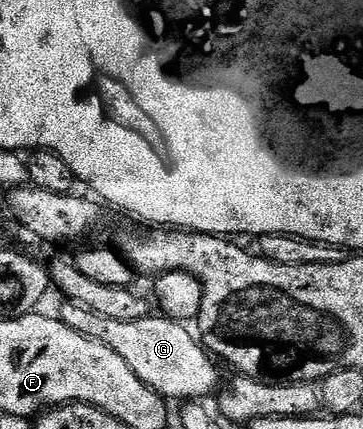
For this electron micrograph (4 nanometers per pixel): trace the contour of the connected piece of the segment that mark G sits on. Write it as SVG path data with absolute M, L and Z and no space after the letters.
M64 302L62 306L63 308L57 311L57 318L66 327L81 333L86 339L101 341L105 345L105 349L113 349L113 353L117 353L117 357L121 357L121 361L125 361L125 365L129 365L129 369L133 369L133 373L137 373L137 377L141 377L143 384L150 391L156 391L162 395L164 400L203 401L206 400L206 395L211 395L214 391L216 394L221 383L219 371L215 368L217 366L216 360L212 358L207 348L192 332L192 336L187 332L188 328L184 324L160 317L155 313L148 315L146 319L138 319L137 321L113 321L106 317L97 317L97 313L89 313L89 309L81 309L73 303Z

